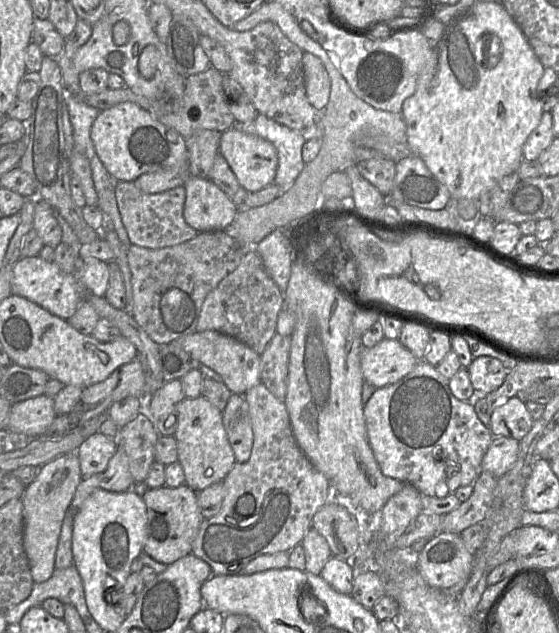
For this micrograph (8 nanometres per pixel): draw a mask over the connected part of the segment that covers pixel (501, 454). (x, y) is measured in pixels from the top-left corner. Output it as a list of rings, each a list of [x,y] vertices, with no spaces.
[[[505,436],[494,437],[482,462],[482,472],[502,477],[516,462],[520,441]]]

